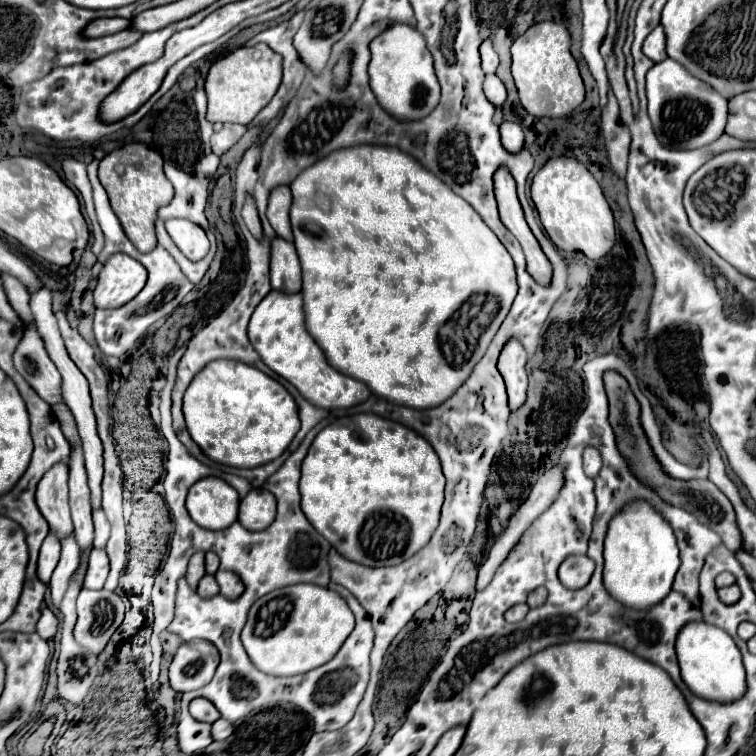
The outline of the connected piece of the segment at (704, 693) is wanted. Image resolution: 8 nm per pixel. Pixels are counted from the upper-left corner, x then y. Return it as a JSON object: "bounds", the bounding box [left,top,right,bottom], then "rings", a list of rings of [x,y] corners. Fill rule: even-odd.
{"bounds":[676,622,744,700],"rings":[[[688,622],[678,632],[676,640],[676,654],[682,670],[682,680],[686,686],[700,698],[706,700],[738,700],[744,692],[744,666],[742,666],[742,654],[730,634],[726,634],[722,628],[706,624],[706,622]]]}

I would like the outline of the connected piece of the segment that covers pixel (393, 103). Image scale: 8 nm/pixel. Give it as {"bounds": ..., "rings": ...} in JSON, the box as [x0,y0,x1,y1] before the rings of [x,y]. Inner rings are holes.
{"bounds":[370,22,440,120],"rings":[[[394,22],[382,34],[370,42],[370,86],[380,100],[380,106],[388,108],[392,116],[400,120],[420,120],[436,108],[440,100],[440,84],[434,74],[432,54],[426,48],[424,36],[410,24]]]}

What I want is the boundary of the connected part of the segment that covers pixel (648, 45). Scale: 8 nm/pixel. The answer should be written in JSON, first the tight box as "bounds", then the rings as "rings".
{"bounds":[644,26,668,62],"rings":[[[656,26],[648,38],[644,40],[644,54],[652,60],[652,62],[660,62],[664,60],[668,54],[666,54],[666,36],[664,36],[664,30],[662,26]]]}

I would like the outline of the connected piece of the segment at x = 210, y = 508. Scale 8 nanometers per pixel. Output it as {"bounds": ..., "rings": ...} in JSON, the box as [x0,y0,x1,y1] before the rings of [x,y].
{"bounds":[186,476,238,530],"rings":[[[216,476],[198,480],[186,498],[186,508],[192,520],[208,530],[224,530],[236,522],[238,504],[238,492]]]}

